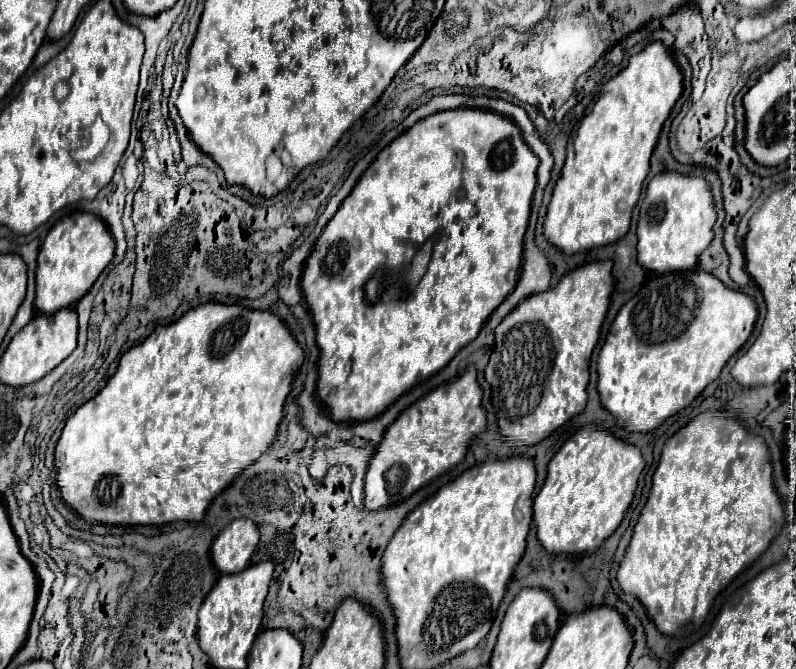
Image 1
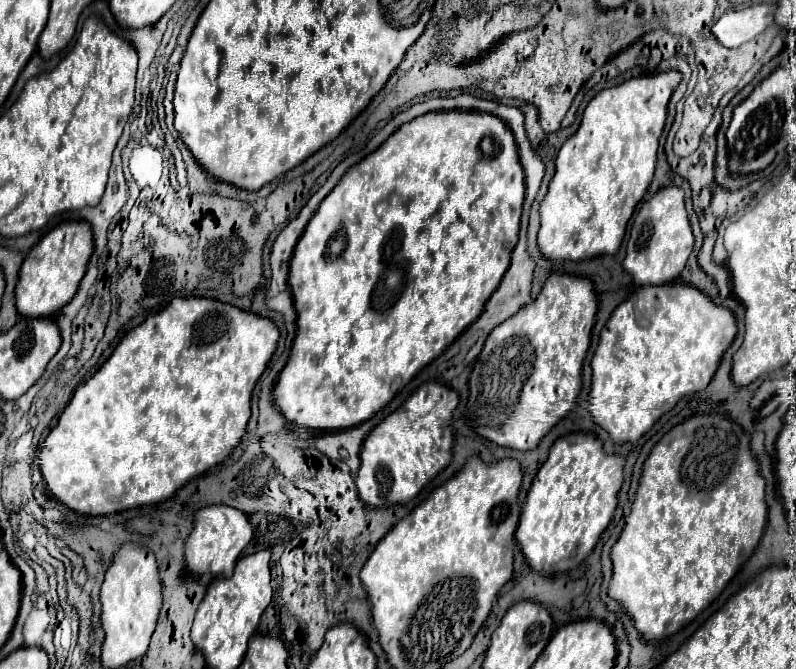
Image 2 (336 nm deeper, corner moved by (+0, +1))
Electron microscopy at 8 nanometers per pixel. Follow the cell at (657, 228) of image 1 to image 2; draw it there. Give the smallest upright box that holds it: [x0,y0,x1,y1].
[622,187,694,285]

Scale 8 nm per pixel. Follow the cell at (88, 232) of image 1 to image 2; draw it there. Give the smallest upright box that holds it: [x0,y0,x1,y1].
[16,221,94,317]

